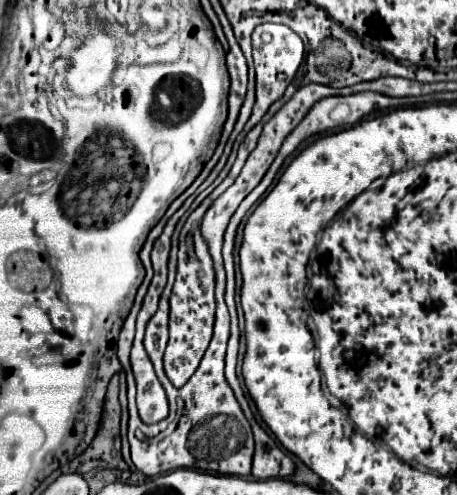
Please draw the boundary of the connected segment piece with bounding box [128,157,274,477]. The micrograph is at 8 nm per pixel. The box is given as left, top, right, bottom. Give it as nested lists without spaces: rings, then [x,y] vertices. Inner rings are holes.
[[[274,157],[246,161],[236,183],[226,191],[226,219],[214,219],[214,221],[202,223],[202,235],[208,239],[214,267],[216,267],[216,305],[218,307],[216,307],[214,335],[204,353],[200,367],[188,379],[188,383],[180,389],[172,385],[172,393],[166,393],[168,403],[170,403],[168,419],[152,425],[148,433],[142,433],[142,435],[134,433],[128,439],[132,463],[136,465],[140,473],[148,477],[160,475],[164,471],[182,469],[182,467],[216,473],[216,475],[238,475],[238,477],[248,477],[252,471],[252,455],[254,455],[252,429],[224,377],[224,355],[226,355],[226,343],[230,335],[230,315],[224,303],[226,271],[224,271],[224,261],[222,261],[222,243],[224,243],[224,231],[228,227],[230,217],[234,215],[242,199],[262,181],[272,161]]]

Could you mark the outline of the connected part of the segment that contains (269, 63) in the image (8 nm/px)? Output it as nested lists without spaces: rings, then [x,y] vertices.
[[[264,23],[254,29],[252,49],[254,49],[252,55],[254,55],[254,67],[256,67],[256,103],[254,103],[252,115],[246,123],[248,127],[254,127],[264,117],[268,107],[284,95],[286,87],[292,83],[292,79],[304,59],[302,39],[286,25],[276,25],[276,23]]]

